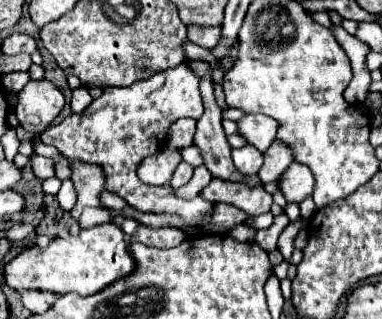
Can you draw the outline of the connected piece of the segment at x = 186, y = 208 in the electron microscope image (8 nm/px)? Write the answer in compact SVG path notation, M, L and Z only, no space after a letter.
M182 63L174 69L158 73L156 77L150 77L148 81L138 81L138 85L128 89L104 89L104 93L94 99L86 111L68 115L62 123L44 131L40 139L48 145L54 145L68 159L102 167L106 177L104 187L120 195L130 207L150 213L176 213L184 217L188 225L208 223L212 203L204 201L202 197L184 201L174 195L170 185L146 185L136 175L138 165L166 145L168 129L174 121L182 117L202 117L204 107L198 85L200 77L196 77L188 65Z

